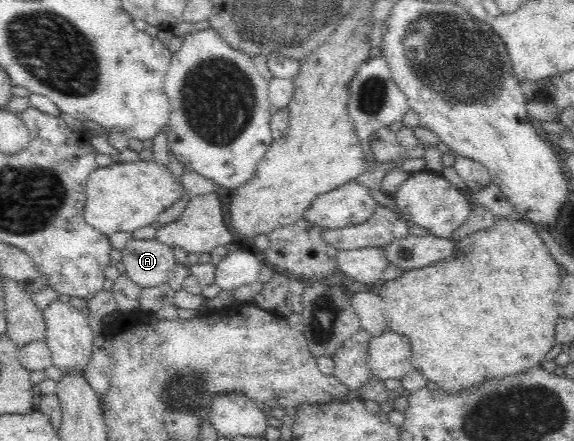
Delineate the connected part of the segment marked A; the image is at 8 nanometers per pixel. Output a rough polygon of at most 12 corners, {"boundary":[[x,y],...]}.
{"boundary":[[156,239],[127,241],[125,275],[141,287],[168,281],[173,250]]}

